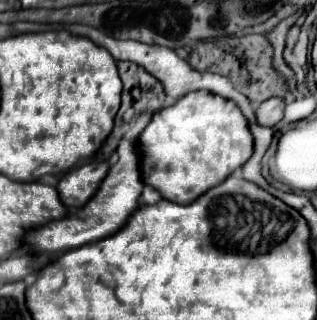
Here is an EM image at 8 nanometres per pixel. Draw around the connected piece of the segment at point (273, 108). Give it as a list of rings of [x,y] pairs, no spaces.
[[[272,97],[272,99],[266,99],[264,103],[260,103],[260,107],[256,109],[258,125],[274,127],[282,119],[282,107],[284,107],[284,101],[280,97]]]

